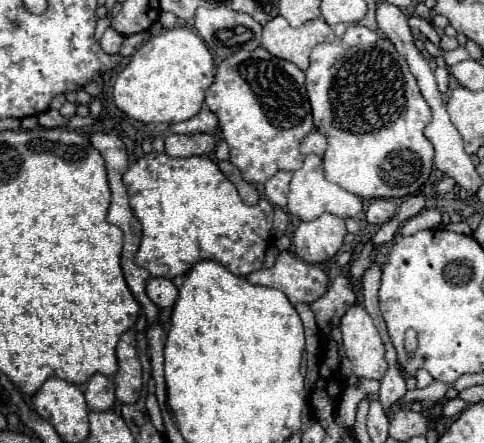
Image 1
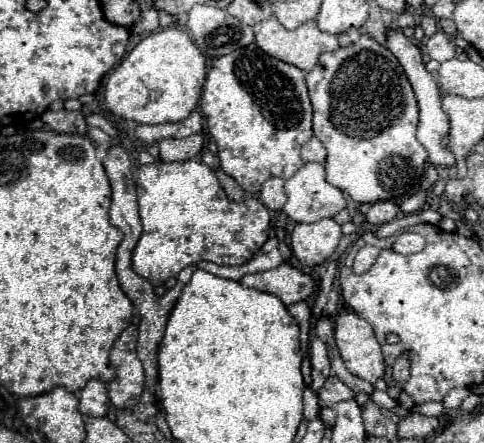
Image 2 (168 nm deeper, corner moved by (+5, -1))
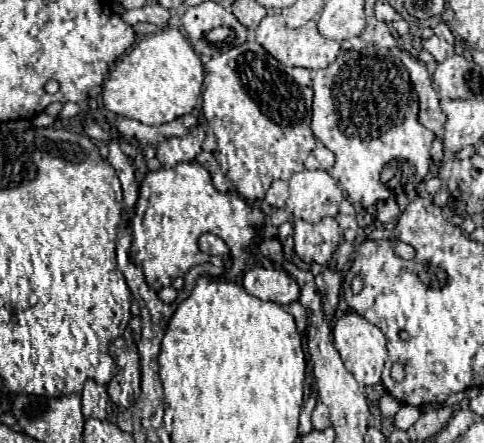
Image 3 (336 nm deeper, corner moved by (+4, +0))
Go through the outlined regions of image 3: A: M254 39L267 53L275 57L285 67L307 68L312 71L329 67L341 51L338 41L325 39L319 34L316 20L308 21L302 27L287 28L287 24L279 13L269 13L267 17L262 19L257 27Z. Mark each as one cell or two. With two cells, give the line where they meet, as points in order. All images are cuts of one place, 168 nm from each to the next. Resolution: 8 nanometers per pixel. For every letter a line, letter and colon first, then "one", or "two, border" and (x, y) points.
A: one

